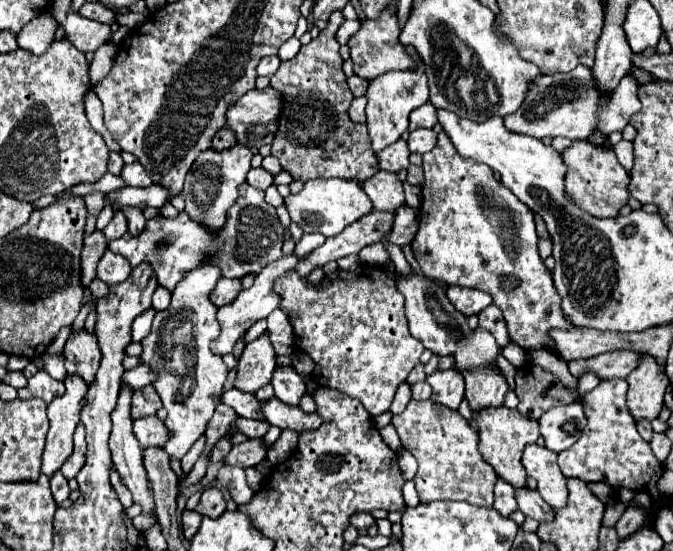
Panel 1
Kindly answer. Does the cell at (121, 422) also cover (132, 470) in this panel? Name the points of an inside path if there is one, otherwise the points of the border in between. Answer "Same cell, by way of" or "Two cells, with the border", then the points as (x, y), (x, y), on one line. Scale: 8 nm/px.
Same cell, by way of (126, 446)

